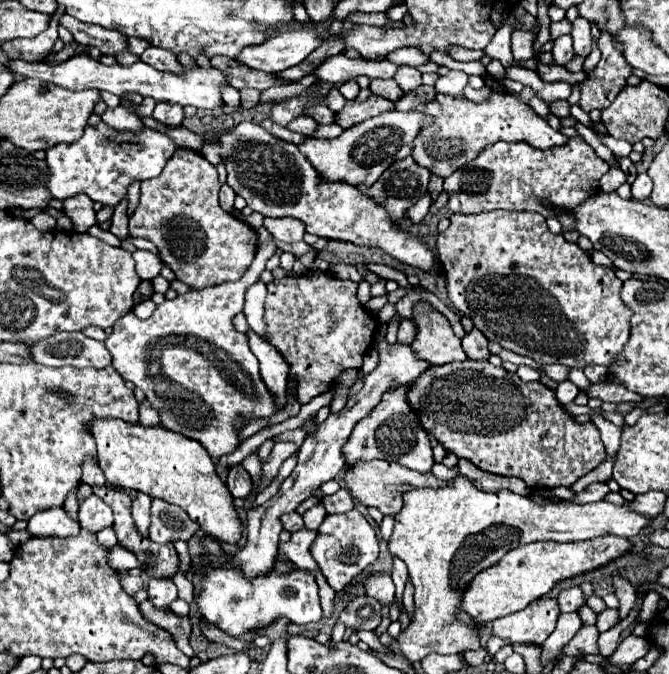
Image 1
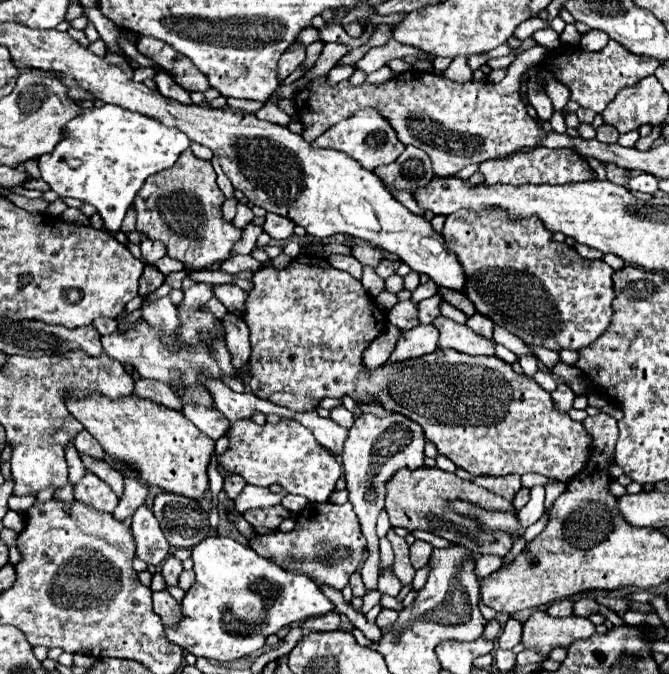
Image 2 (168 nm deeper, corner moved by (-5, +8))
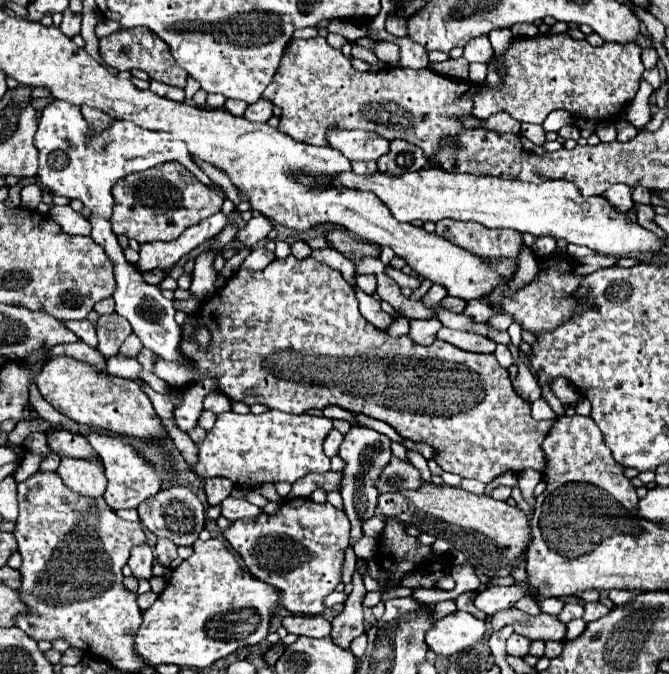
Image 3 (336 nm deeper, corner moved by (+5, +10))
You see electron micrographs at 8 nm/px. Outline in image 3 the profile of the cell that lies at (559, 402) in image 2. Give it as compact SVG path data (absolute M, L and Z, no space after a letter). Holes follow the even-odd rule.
M538 398L536 402L532 402L532 418L534 420L550 420L550 418L556 418L556 414L544 398Z

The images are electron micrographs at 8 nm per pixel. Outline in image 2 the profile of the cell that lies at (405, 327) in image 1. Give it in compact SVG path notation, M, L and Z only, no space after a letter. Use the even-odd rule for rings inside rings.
M432 296L426 298L418 304L418 316L420 316L420 324L430 324L436 316L440 316L440 304L444 302L442 296Z

